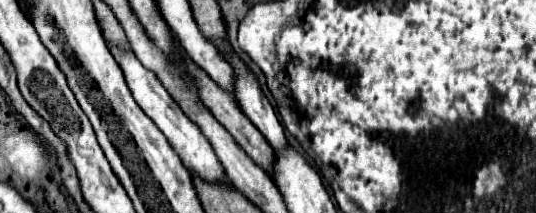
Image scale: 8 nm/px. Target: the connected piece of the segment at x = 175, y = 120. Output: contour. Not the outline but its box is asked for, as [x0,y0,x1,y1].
[109,47,225,181]

